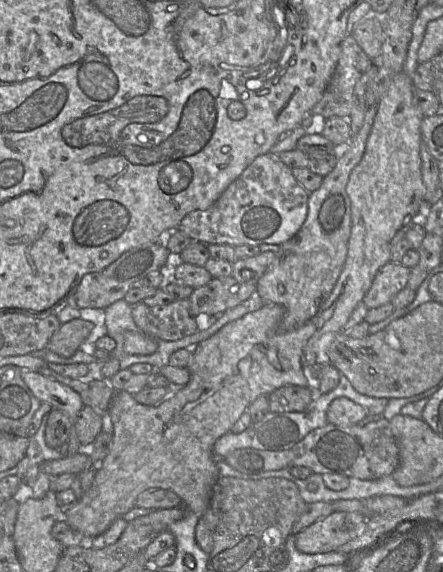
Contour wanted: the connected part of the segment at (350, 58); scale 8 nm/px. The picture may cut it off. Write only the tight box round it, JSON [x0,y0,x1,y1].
[312,35,373,119]

